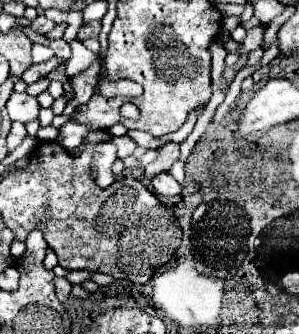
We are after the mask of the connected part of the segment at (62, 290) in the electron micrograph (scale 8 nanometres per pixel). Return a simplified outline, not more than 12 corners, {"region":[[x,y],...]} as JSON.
{"region":[[54,279],[56,297],[66,301],[72,285],[66,279]]}

